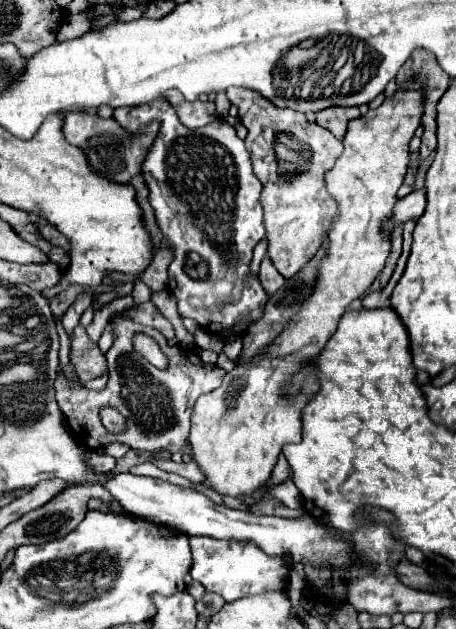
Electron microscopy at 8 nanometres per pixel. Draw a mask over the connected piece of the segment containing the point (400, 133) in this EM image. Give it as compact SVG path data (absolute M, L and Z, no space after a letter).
M410 82L408 88L398 88L398 92L392 98L386 98L382 106L376 110L368 110L368 114L350 120L346 136L344 136L344 152L338 156L336 164L326 172L326 188L330 196L338 202L338 220L328 236L328 256L320 264L320 274L316 288L308 302L302 306L302 312L292 318L288 328L276 338L276 342L262 352L260 356L254 356L250 362L236 366L232 372L228 372L222 380L222 386L216 388L210 394L202 394L192 412L192 426L190 426L190 448L192 448L192 460L198 464L198 468L204 472L208 486L220 494L220 496L252 496L258 488L262 488L268 478L272 476L272 468L278 460L278 454L284 444L288 442L300 442L302 434L302 410L310 396L318 392L318 380L314 376L306 378L302 384L302 396L296 396L294 400L282 398L278 394L280 386L284 386L290 376L306 364L310 358L316 358L318 352L326 346L330 336L336 332L338 320L350 306L354 298L362 298L376 276L382 272L384 262L390 254L390 240L382 236L382 230L392 216L392 206L396 202L396 192L404 182L404 174L408 168L408 142L412 140L416 128L420 126L422 116L422 86Z

